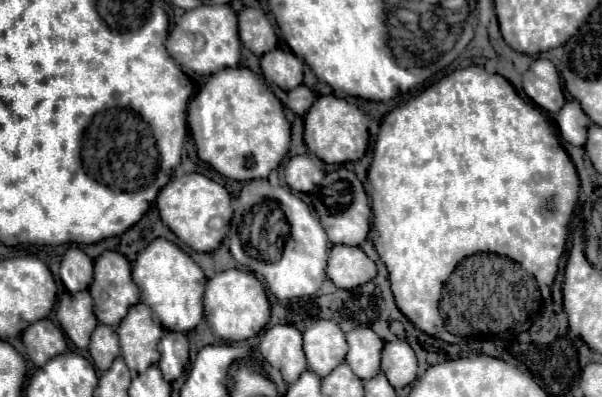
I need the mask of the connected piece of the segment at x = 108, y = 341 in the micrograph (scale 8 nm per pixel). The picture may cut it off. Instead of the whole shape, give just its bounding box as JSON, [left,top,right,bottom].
[88,324,120,372]

